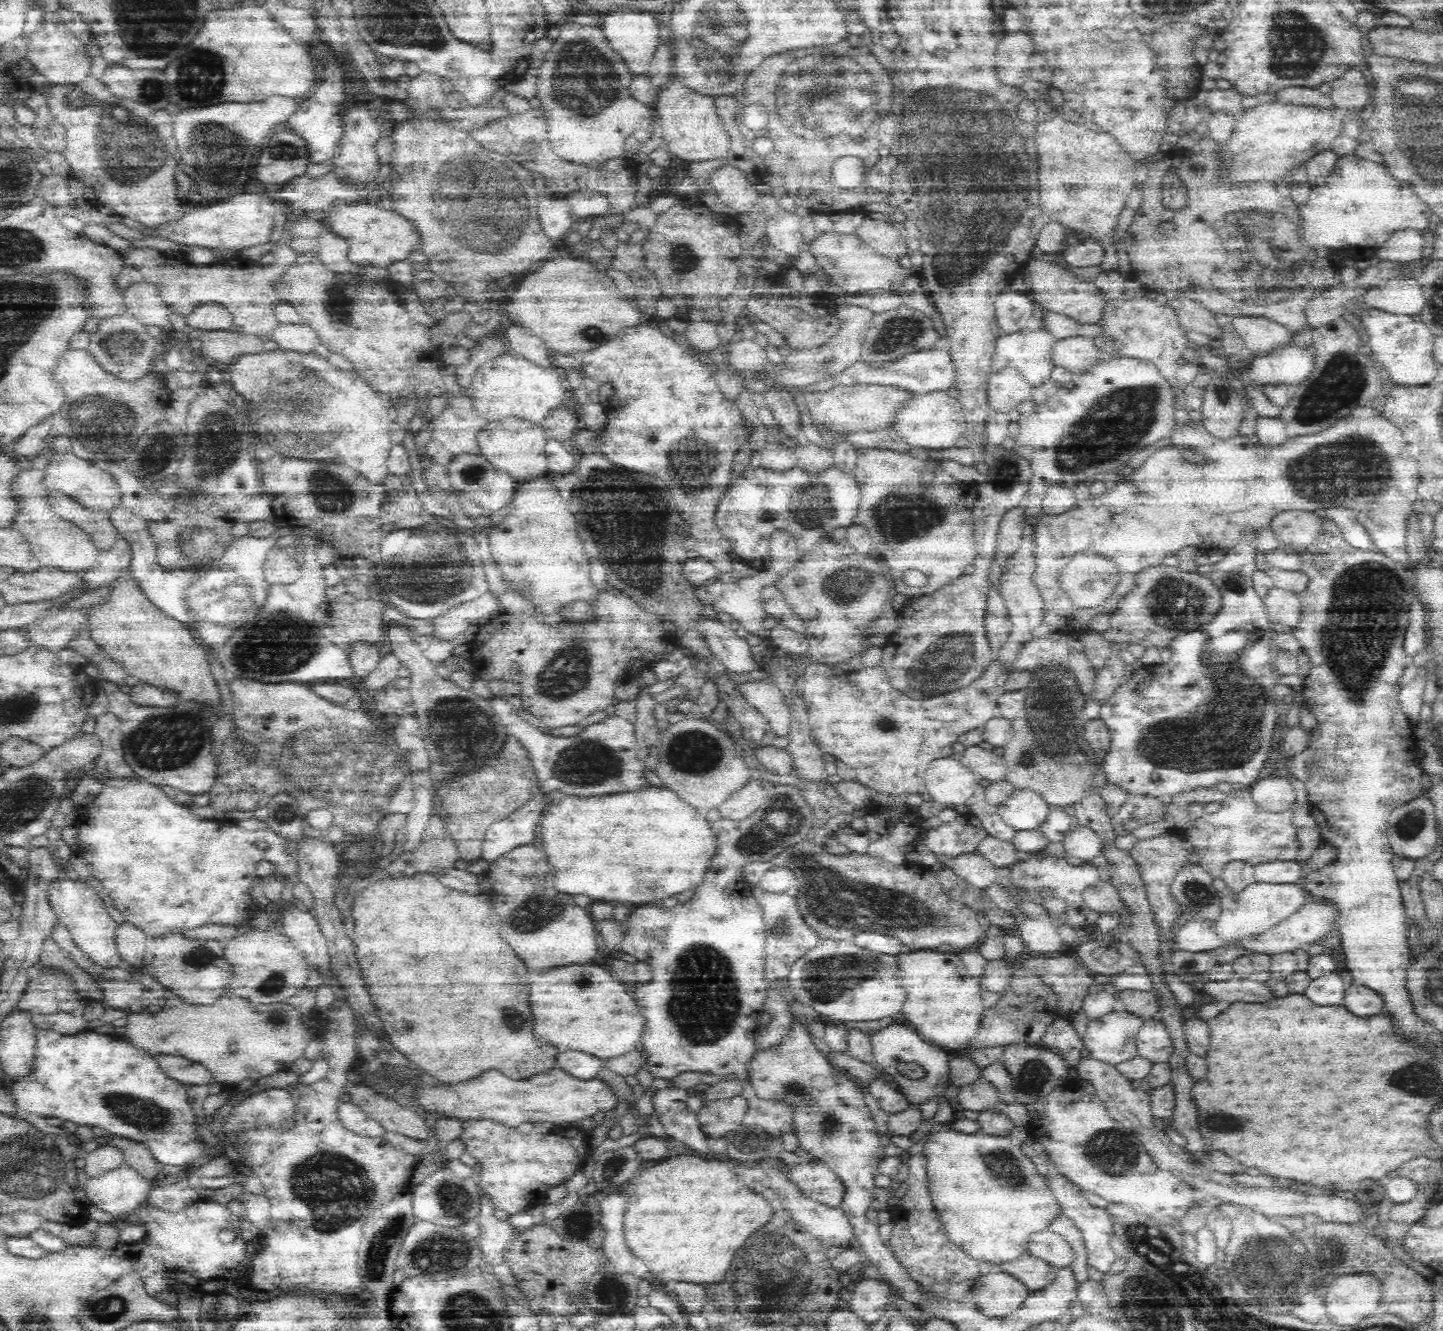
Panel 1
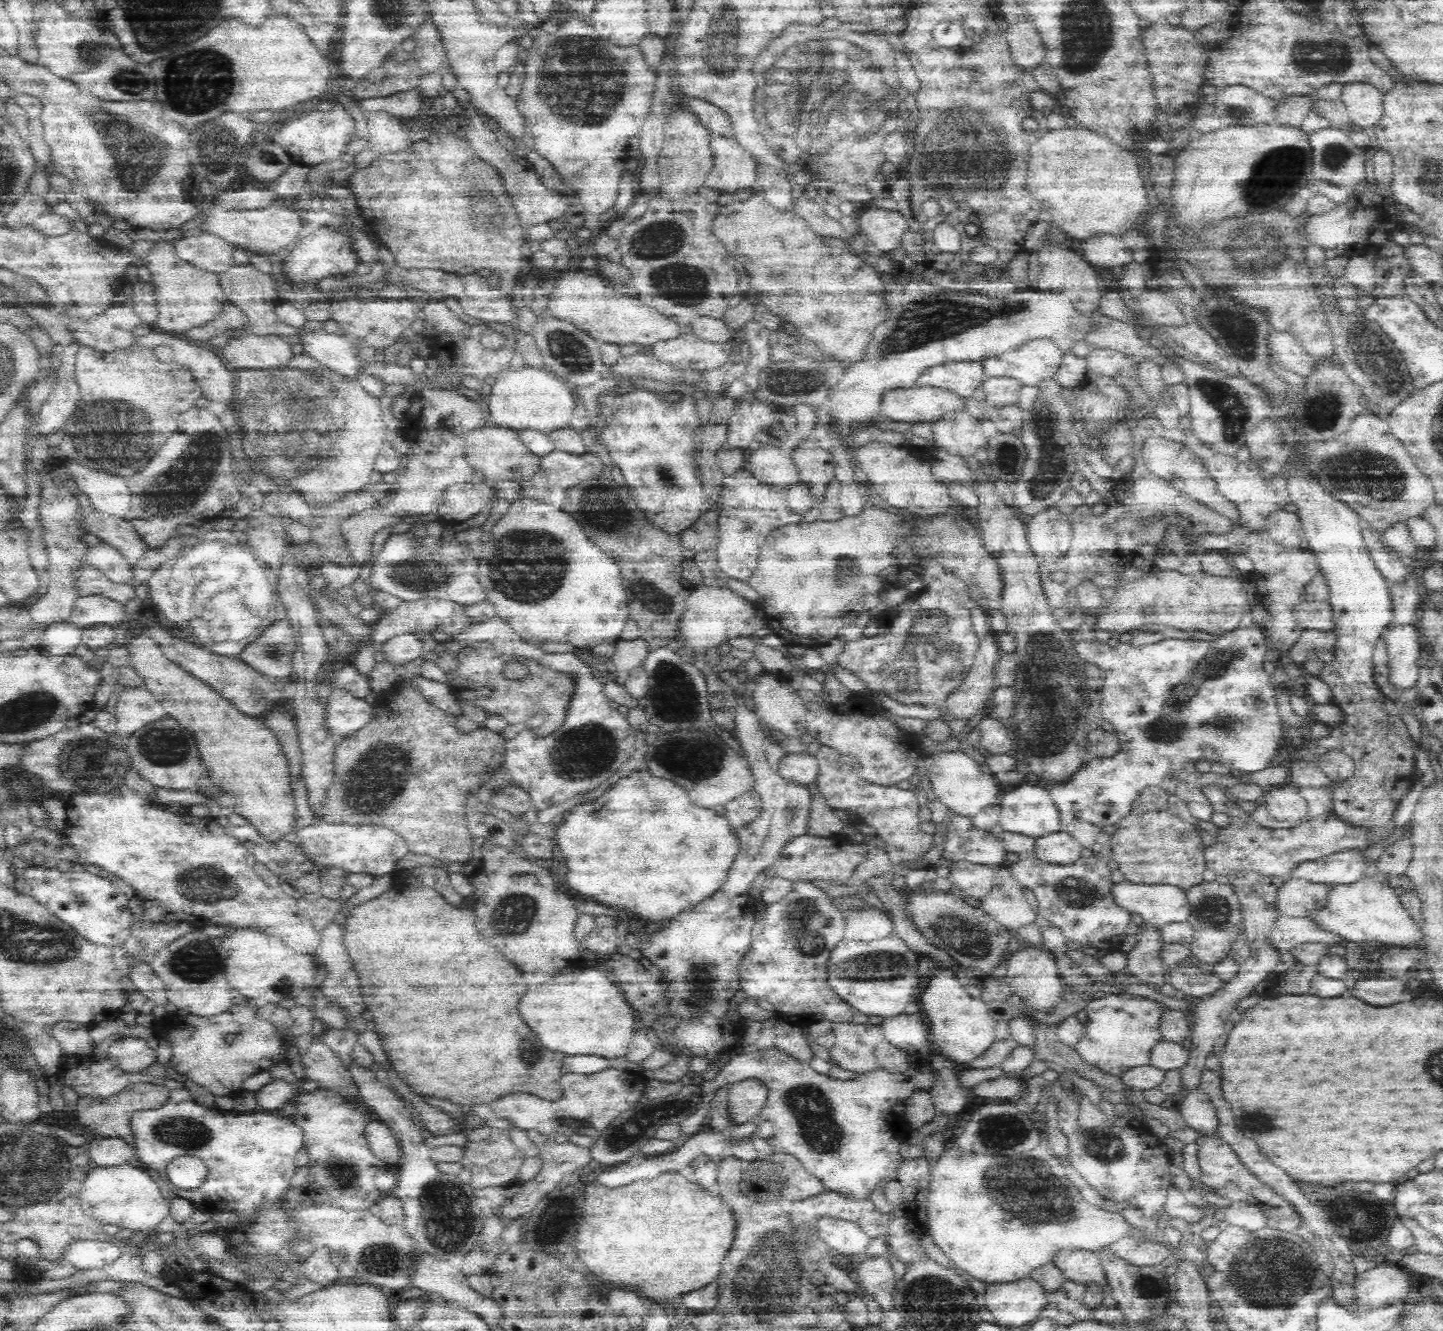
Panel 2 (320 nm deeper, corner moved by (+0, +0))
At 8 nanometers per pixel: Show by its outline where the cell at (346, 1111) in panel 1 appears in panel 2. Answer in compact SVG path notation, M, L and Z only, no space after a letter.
M372 1121L365 1123L363 1134L378 1159L391 1165L399 1164L401 1150L392 1129L381 1121Z

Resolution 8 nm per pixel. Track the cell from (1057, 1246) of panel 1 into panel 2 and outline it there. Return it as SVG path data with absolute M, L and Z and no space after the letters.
M1064 1249L1057 1252L1052 1257L1052 1261L1062 1271L1066 1281L1071 1280L1082 1284L1092 1281L1107 1288L1107 1280L1098 1252Z

